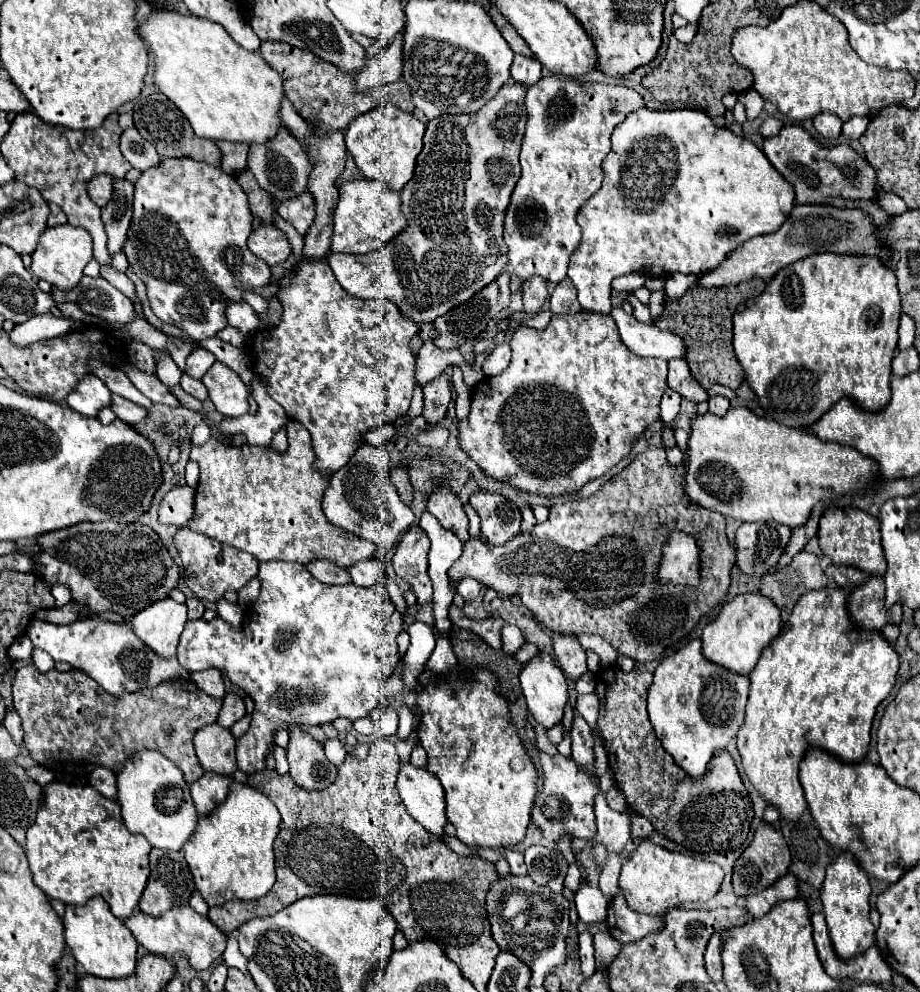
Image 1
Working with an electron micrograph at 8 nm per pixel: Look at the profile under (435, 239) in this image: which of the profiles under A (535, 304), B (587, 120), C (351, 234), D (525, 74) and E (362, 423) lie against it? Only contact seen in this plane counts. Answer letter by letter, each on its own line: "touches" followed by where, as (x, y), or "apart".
A: apart
B: touches (517, 180)
C: touches (383, 244)
D: touches (519, 82)
E: touches (370, 298)

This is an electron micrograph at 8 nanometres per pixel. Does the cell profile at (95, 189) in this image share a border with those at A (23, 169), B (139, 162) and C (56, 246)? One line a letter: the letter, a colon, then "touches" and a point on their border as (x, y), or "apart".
A: touches (91, 180)
B: apart
C: apart

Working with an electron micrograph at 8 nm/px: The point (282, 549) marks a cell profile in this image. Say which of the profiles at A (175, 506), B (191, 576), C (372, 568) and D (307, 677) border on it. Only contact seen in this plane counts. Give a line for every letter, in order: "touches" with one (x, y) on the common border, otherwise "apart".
A: touches (193, 508)
B: touches (223, 542)
C: touches (358, 562)
D: touches (284, 561)

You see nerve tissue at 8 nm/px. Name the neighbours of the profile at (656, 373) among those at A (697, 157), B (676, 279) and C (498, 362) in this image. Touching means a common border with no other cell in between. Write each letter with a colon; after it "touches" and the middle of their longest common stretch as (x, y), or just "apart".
A: touches (594, 312)
B: apart
C: touches (507, 366)

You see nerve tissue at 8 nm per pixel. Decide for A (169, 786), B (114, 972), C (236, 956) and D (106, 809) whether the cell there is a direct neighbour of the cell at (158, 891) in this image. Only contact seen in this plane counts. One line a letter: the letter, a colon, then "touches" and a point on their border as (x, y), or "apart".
A: touches (166, 849)
B: apart
C: apart
D: touches (147, 878)

